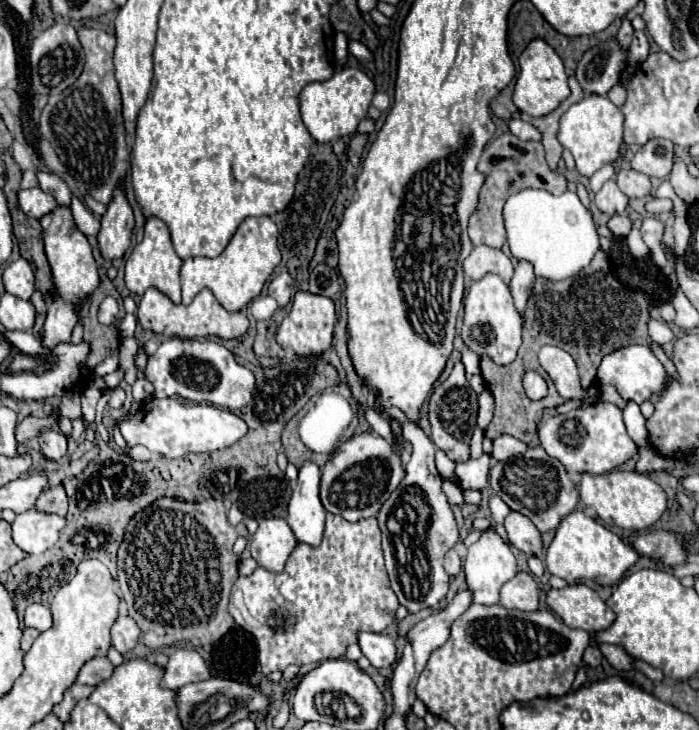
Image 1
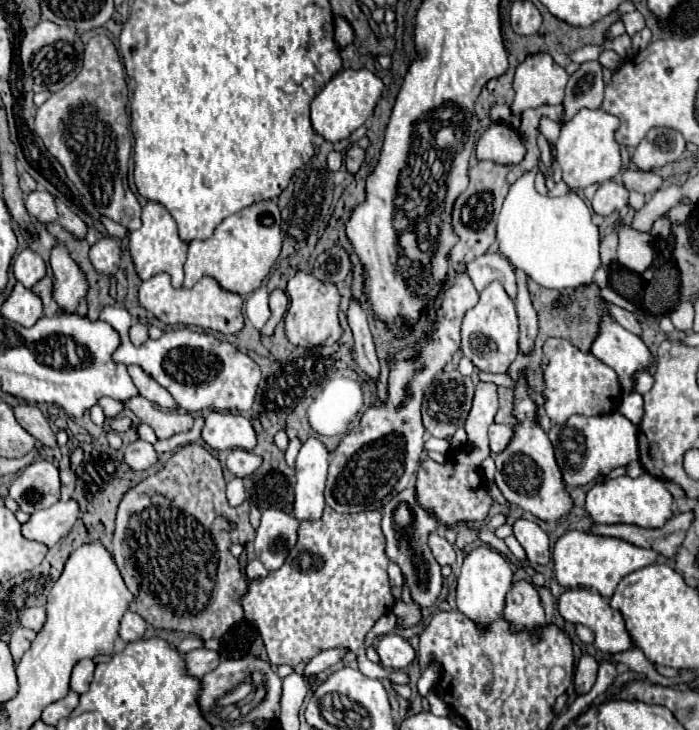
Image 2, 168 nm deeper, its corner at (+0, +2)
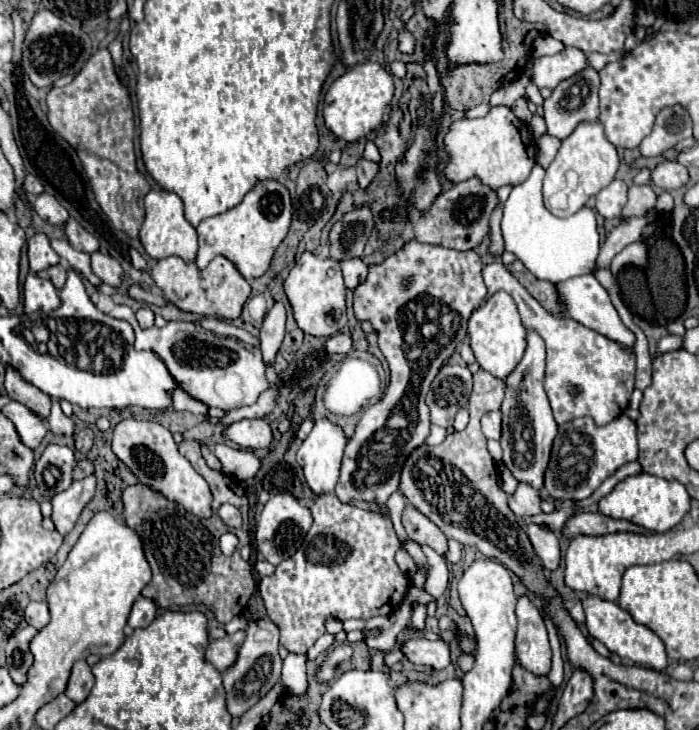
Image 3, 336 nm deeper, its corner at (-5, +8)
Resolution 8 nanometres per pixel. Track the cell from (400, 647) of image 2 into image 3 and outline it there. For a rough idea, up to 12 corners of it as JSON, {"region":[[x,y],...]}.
{"region":[[410,638],[402,654],[420,666],[444,670],[450,650],[444,640]]}

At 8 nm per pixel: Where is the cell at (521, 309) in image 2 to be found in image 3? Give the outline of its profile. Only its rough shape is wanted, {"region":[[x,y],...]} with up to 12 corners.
{"region":[[536,330],[506,376],[502,462],[544,488],[558,424]]}

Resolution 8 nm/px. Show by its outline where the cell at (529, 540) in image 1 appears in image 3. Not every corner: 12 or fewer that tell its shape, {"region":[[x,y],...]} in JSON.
{"region":[[528,524],[526,534],[546,570],[560,564],[552,530]]}

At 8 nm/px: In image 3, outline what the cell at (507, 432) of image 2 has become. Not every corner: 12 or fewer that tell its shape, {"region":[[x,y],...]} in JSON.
{"region":[[488,412],[482,420],[486,438],[500,440],[502,412]]}

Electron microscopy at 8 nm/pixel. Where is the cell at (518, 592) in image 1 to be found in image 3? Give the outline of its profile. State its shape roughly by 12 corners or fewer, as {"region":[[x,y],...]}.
{"region":[[518,598],[516,658],[548,674],[552,652],[540,610]]}

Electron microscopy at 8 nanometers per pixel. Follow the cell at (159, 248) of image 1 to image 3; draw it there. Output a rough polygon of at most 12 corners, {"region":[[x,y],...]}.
{"region":[[166,190],[144,198],[140,242],[152,260],[196,258],[196,228]]}

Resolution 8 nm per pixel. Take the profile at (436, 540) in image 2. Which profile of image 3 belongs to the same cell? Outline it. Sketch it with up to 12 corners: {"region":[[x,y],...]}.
{"region":[[406,504],[402,520],[414,542],[446,554],[448,538]]}

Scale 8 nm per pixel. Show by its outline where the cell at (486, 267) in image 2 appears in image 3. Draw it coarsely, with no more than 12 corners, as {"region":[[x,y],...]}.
{"region":[[500,260],[488,294],[506,290],[546,342],[554,420],[626,410],[636,360],[572,318],[546,312]]}

